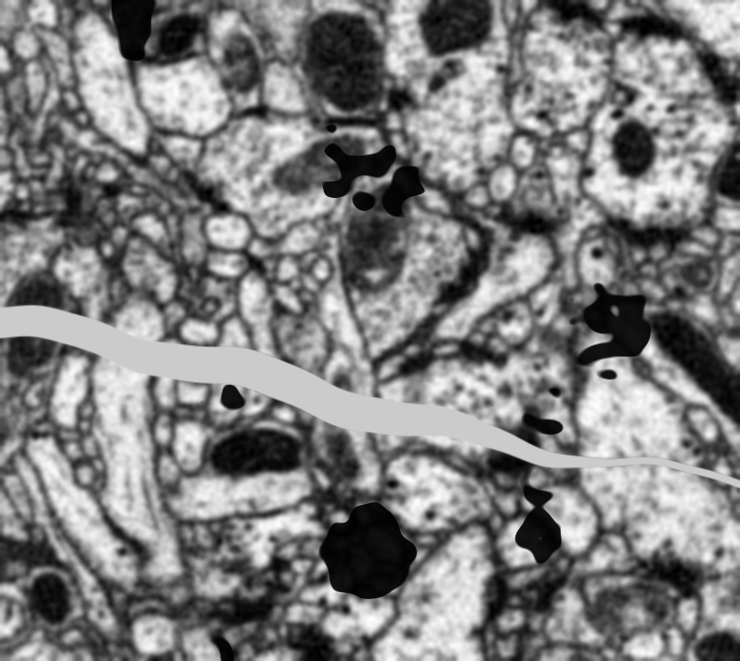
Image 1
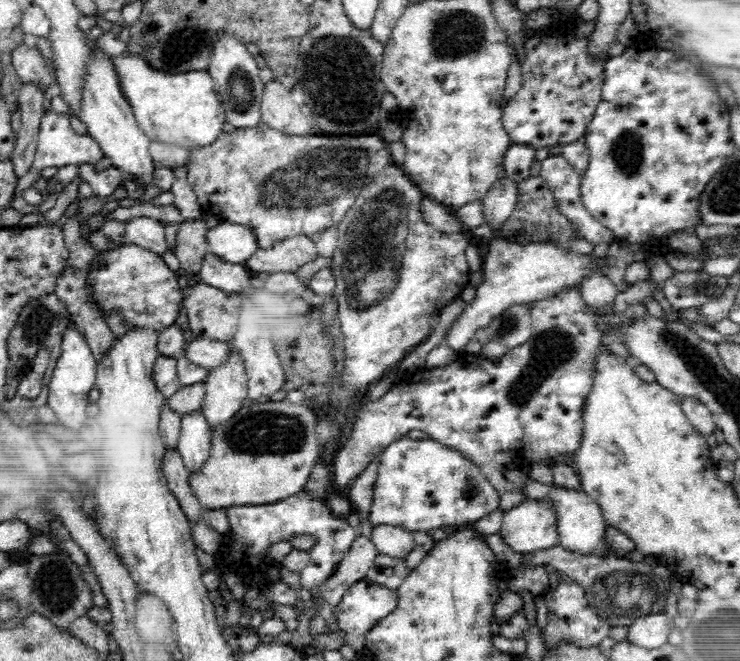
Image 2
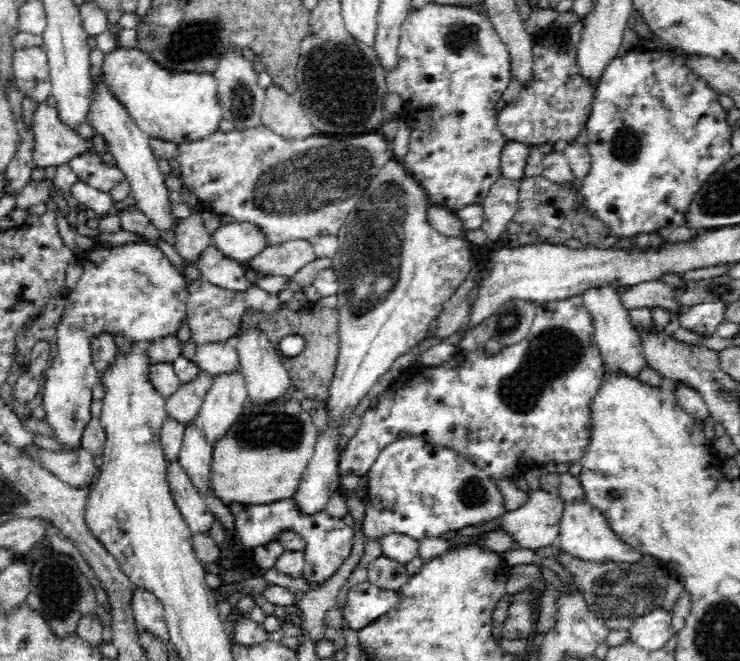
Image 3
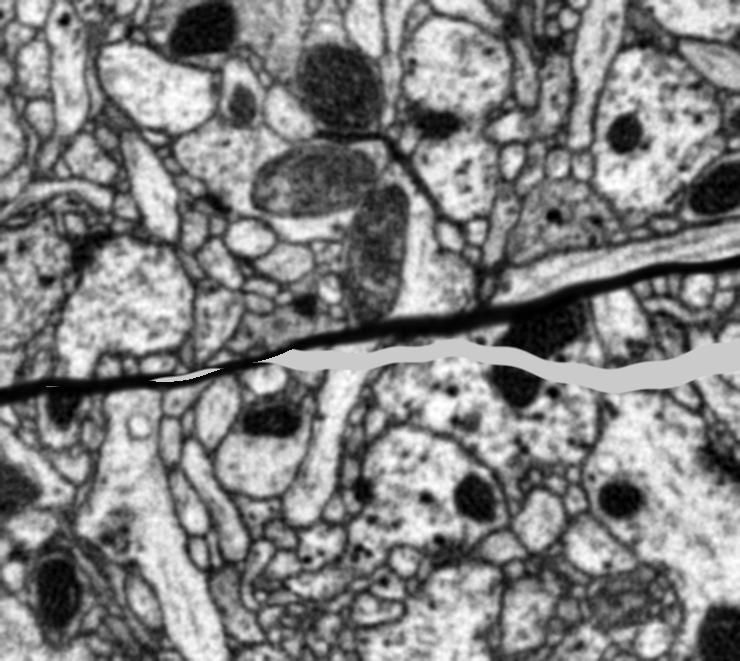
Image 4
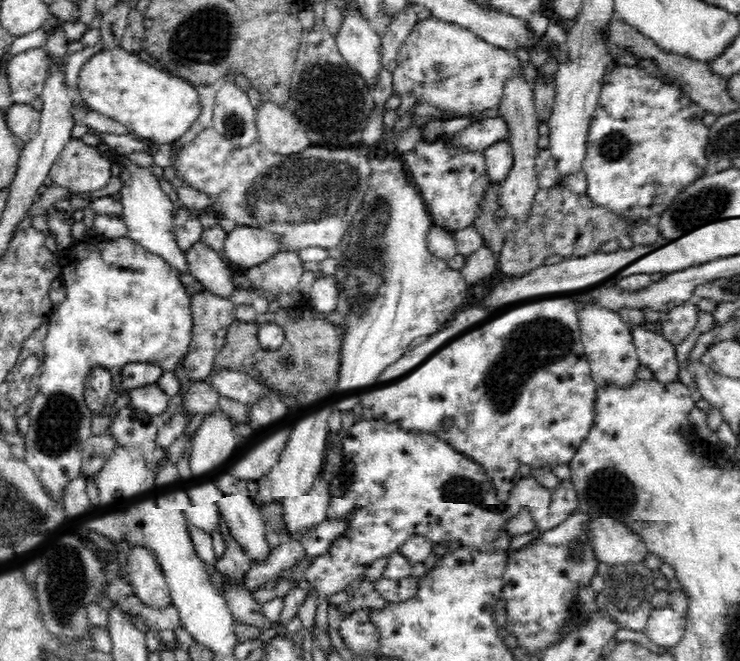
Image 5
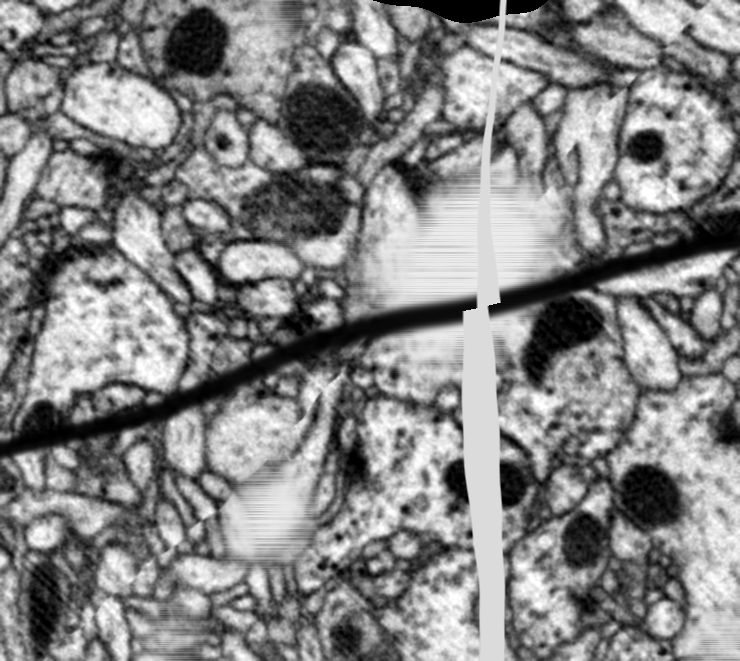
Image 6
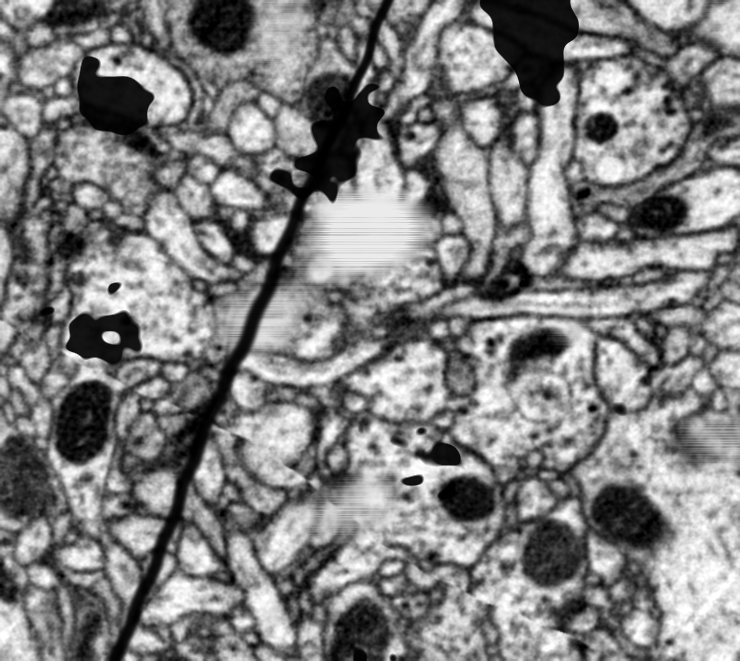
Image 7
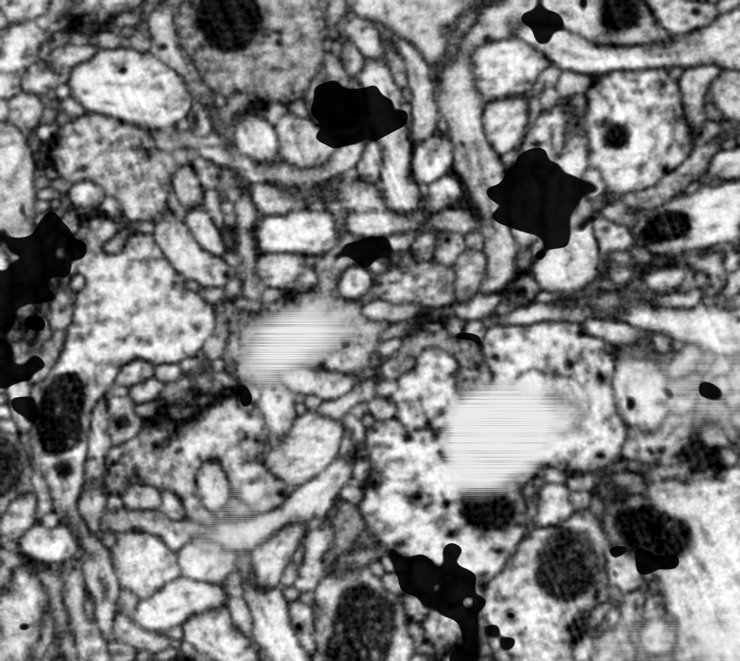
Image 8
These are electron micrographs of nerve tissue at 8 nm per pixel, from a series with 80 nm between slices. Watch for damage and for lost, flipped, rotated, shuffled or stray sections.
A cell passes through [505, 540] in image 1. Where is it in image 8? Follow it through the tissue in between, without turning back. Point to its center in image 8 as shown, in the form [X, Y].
[554, 506]

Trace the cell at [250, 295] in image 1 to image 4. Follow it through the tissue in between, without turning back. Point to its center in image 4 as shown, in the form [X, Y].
[265, 375]

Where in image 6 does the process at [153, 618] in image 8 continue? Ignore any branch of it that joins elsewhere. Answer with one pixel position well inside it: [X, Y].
[210, 575]

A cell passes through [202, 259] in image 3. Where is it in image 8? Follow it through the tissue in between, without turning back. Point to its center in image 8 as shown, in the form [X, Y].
[199, 224]

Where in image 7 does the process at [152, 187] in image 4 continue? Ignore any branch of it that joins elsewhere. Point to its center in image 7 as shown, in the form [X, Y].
[167, 222]

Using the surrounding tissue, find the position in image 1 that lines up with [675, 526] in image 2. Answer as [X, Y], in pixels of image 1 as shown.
[673, 534]

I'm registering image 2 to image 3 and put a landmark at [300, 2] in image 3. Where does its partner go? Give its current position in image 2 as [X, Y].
[300, 2]

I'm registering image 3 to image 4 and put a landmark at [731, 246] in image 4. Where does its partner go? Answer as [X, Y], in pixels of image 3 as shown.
[729, 250]

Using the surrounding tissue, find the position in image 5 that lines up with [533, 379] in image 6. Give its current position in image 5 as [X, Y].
[499, 400]

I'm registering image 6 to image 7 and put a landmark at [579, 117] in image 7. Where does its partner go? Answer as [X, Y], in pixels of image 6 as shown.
[620, 136]

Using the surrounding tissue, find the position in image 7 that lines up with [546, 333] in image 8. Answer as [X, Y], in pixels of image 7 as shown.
[530, 325]

